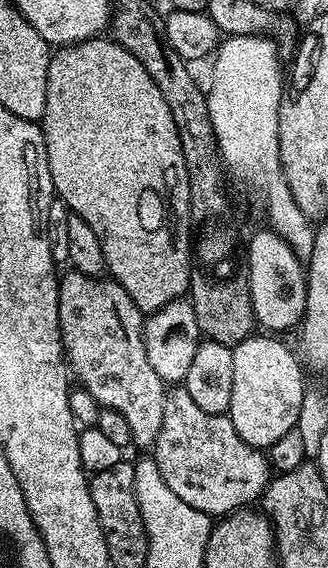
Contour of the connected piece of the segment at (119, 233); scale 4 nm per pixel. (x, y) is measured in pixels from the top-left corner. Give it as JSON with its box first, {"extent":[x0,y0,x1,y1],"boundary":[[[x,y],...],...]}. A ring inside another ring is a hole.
{"extent":[41,37,193,313],"boundary":[[[96,37],[94,39],[86,39],[83,43],[72,43],[68,46],[58,48],[52,54],[51,64],[47,70],[47,88],[45,89],[45,109],[43,110],[43,118],[41,120],[41,126],[43,128],[43,144],[47,150],[47,164],[49,165],[49,173],[51,174],[51,180],[55,186],[55,195],[62,199],[67,204],[67,210],[72,215],[79,215],[87,222],[89,229],[93,229],[93,233],[97,233],[97,241],[101,241],[101,249],[105,253],[105,261],[107,262],[106,270],[109,272],[110,278],[114,279],[116,283],[119,283],[124,289],[125,293],[129,293],[129,297],[133,297],[133,301],[138,303],[140,311],[144,313],[150,313],[162,307],[163,304],[168,303],[170,299],[177,299],[188,294],[191,285],[191,276],[193,274],[193,268],[191,268],[191,259],[193,263],[193,224],[191,222],[191,204],[189,202],[189,196],[187,193],[187,182],[189,181],[189,169],[185,165],[185,153],[181,149],[181,137],[177,133],[177,125],[173,121],[173,113],[169,109],[169,105],[166,103],[166,99],[163,96],[162,90],[159,88],[157,79],[146,72],[146,65],[138,60],[133,53],[127,48],[123,48],[121,44],[116,43],[111,37]]]}

